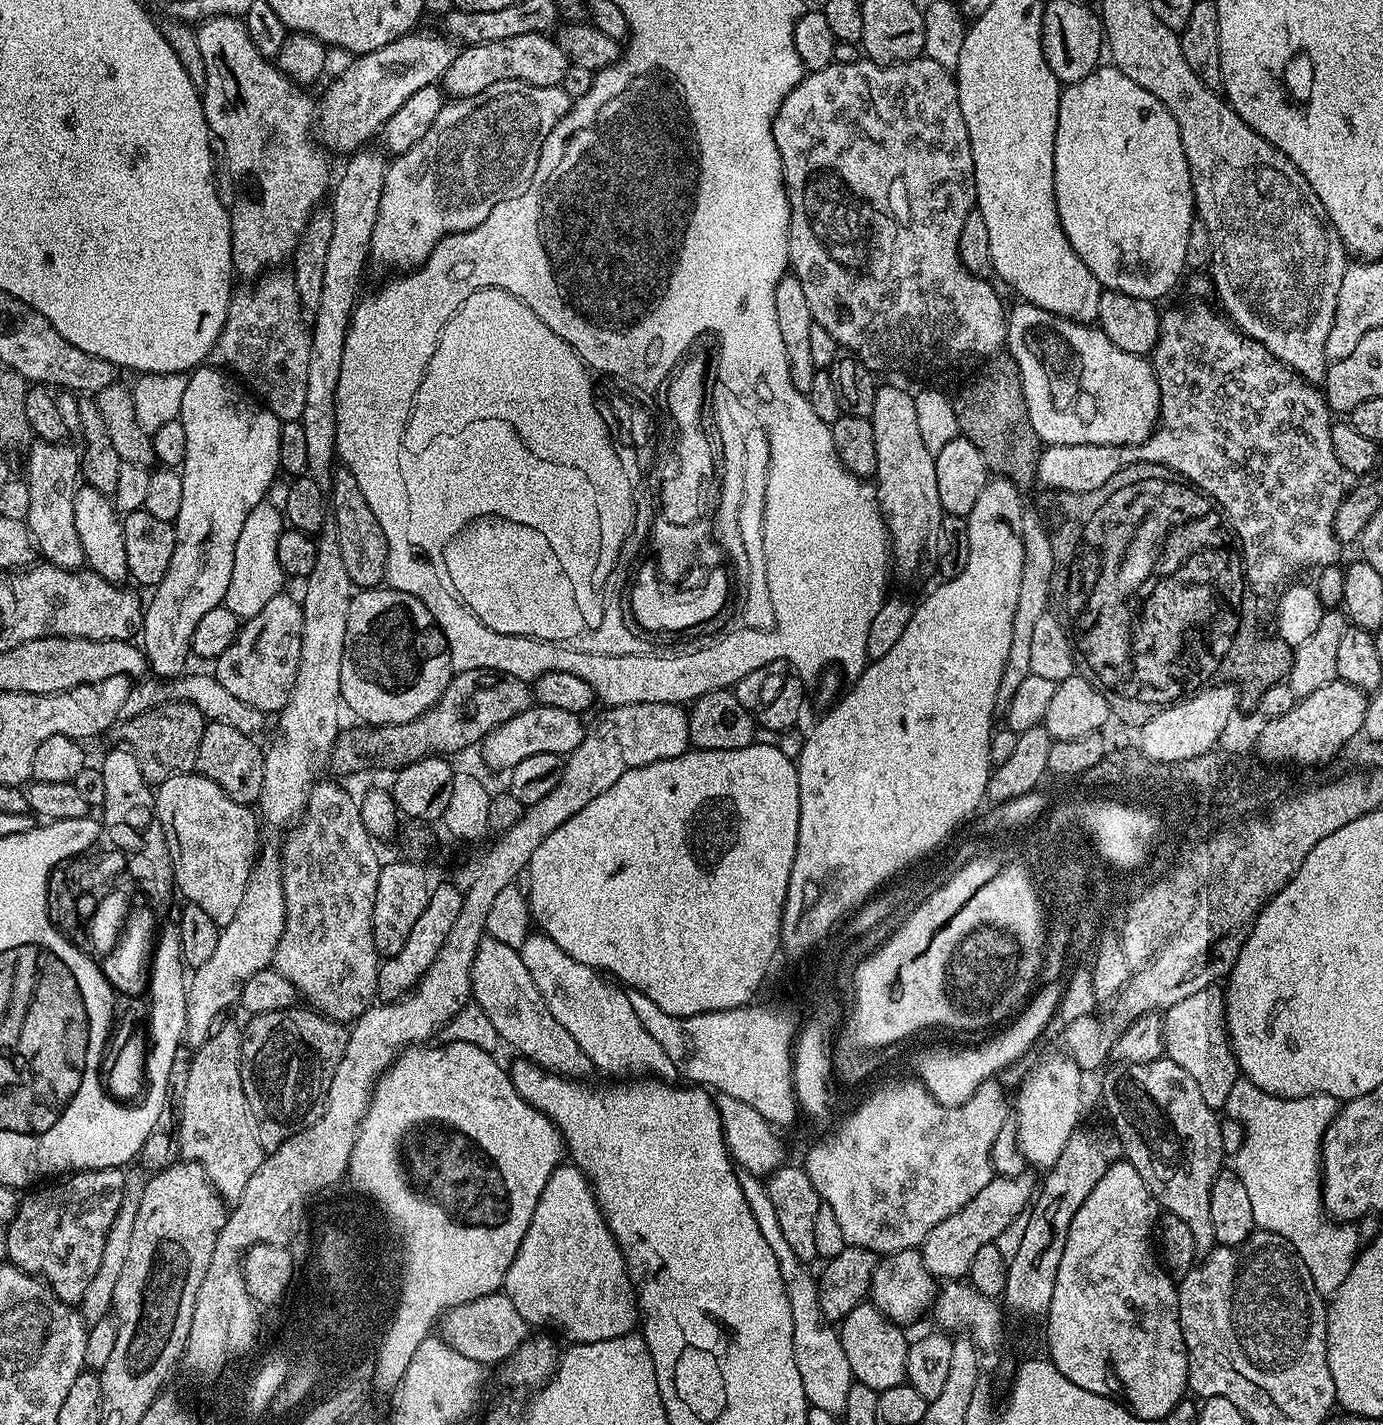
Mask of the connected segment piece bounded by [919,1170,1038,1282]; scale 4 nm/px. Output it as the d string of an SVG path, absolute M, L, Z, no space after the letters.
M1025 1170L1019 1176L996 1176L989 1184L982 1186L982 1190L974 1194L974 1198L970 1198L970 1202L966 1202L960 1211L938 1222L919 1249L929 1274L937 1278L945 1276L943 1279L948 1282L967 1277L974 1254L978 1254L982 1246L997 1243L1001 1239L999 1236L1011 1226L1012 1219L1031 1205L1038 1188L1038 1180L1031 1174L1031 1171Z

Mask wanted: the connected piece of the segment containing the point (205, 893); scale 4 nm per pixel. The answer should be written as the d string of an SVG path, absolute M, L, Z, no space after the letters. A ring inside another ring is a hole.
M189 774L186 776L175 776L174 778L166 778L161 784L155 785L154 795L156 798L156 816L162 822L162 830L166 834L166 842L170 846L170 858L172 859L172 878L175 887L185 897L187 903L199 906L209 918L214 918L214 922L221 926L230 922L230 918L234 918L234 913L238 910L238 905L242 902L242 894L246 894L246 882L250 878L252 868L258 859L258 843L256 844L256 824L258 828L258 816L249 805L239 804L231 800L226 793L220 789L214 782L210 782L210 778L199 774Z

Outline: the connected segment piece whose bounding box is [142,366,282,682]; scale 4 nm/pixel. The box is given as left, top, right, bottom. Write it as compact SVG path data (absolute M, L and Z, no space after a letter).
M201 366L188 376L186 394L182 394L182 410L178 419L182 422L182 430L186 430L186 458L180 472L182 507L178 509L178 518L174 522L174 558L170 558L170 566L162 582L155 585L153 592L156 593L152 601L147 601L144 609L142 651L148 660L151 675L164 682L185 675L192 651L194 626L198 626L198 622L202 622L210 610L223 605L224 595L234 574L234 546L238 542L238 534L242 534L242 526L250 510L265 503L267 496L264 495L280 472L280 419L263 403L253 399L227 371L219 372L216 368L208 367Z

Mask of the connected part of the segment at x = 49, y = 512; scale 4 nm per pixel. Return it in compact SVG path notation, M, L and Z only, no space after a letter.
M37 439L27 449L28 465L22 473L30 490L30 510L28 511L28 533L32 536L35 551L40 552L45 561L59 568L80 570L86 561L82 542L78 542L78 529L74 526L74 498L78 481L81 479L81 453L67 448L67 443L51 444L48 440Z

